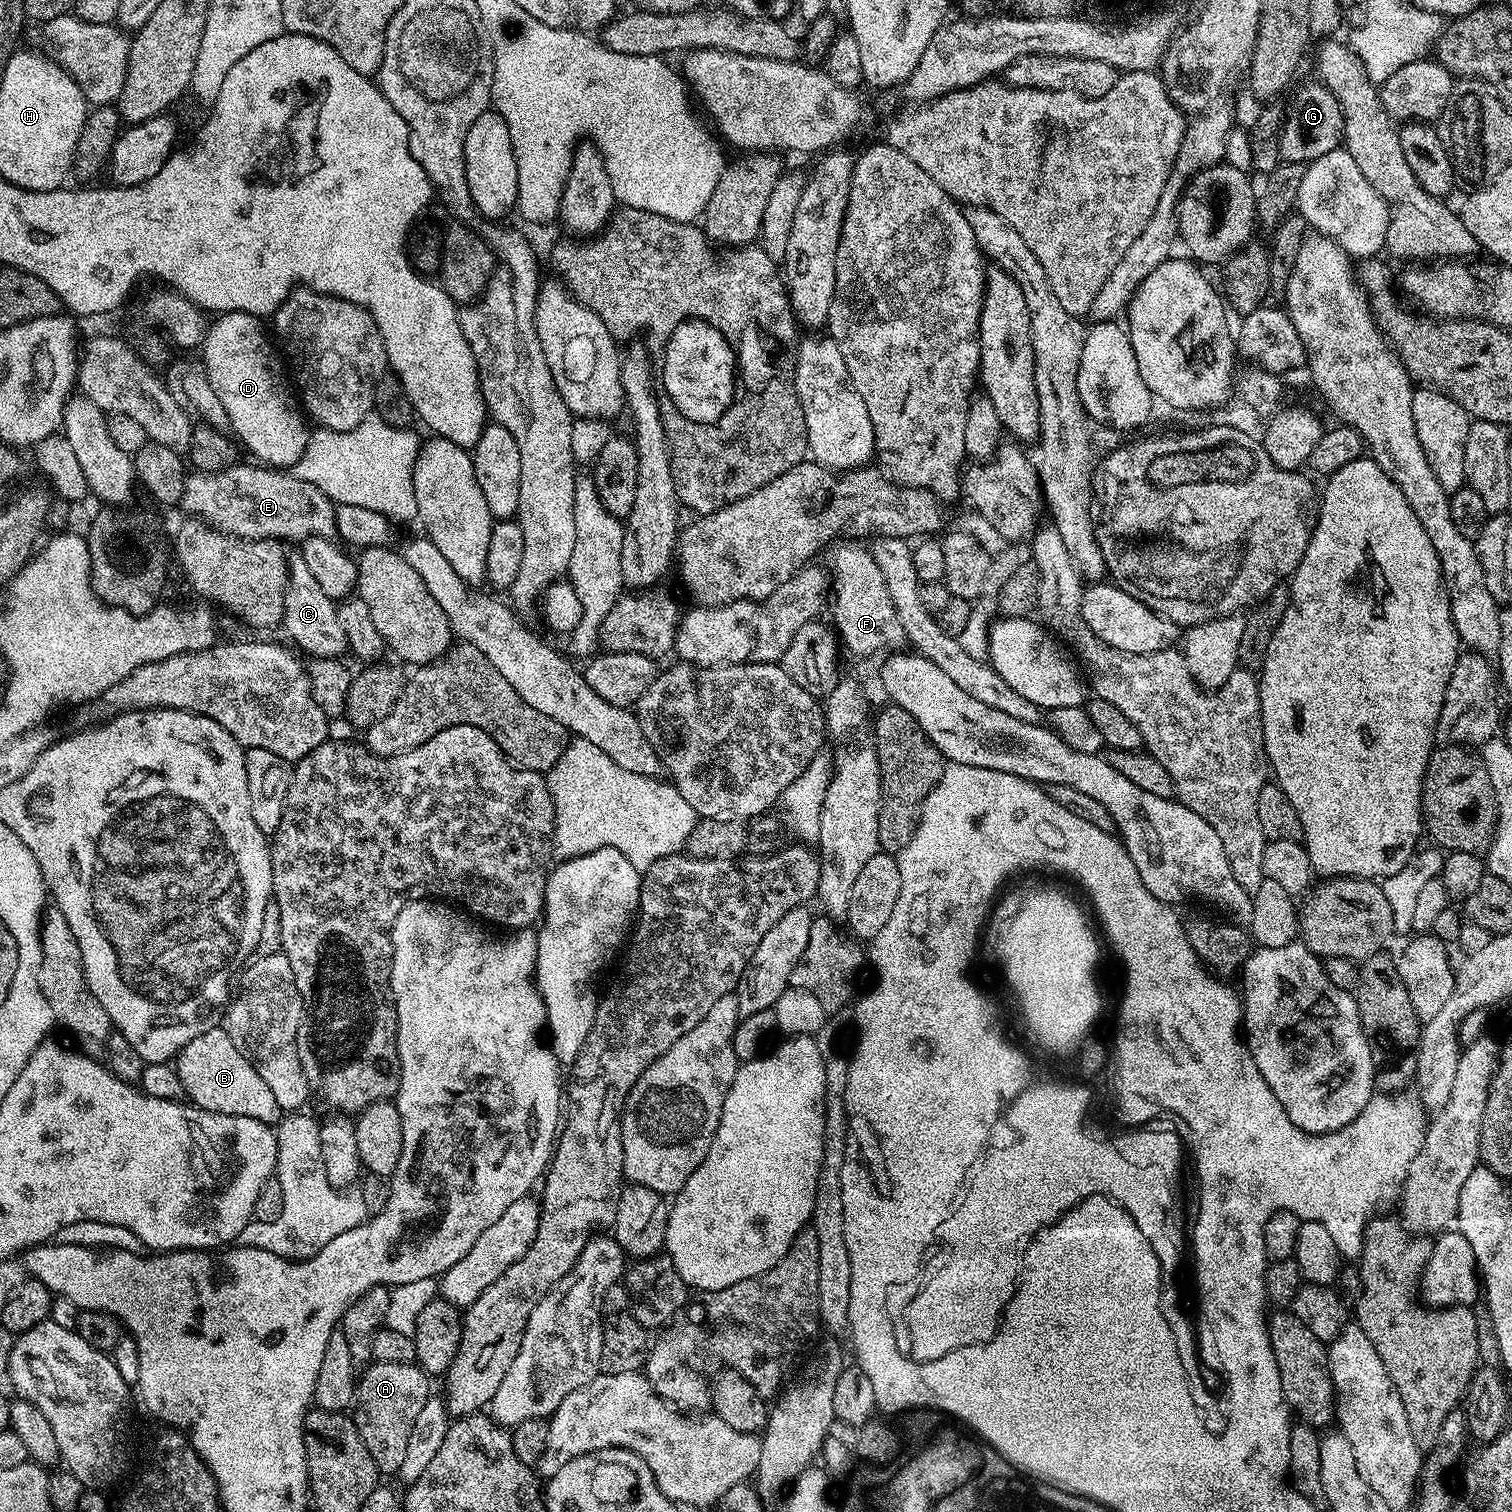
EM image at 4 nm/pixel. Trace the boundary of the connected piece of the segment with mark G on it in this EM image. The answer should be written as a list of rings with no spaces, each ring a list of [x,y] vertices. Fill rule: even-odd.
[[[1319,82],[1308,84],[1300,88],[1292,96],[1292,101],[1287,101],[1287,112],[1284,118],[1284,128],[1281,130],[1280,159],[1285,164],[1308,164],[1313,160],[1322,158],[1322,154],[1330,154],[1330,150],[1341,147],[1344,143],[1344,115],[1340,109],[1338,98],[1330,89]]]

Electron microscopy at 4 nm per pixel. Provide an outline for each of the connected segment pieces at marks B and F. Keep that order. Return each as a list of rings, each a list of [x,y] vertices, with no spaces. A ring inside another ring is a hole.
[[[213,1026],[200,1032],[175,1057],[174,1067],[182,1078],[185,1097],[195,1107],[218,1114],[230,1114],[238,1118],[254,1118],[263,1124],[277,1125],[282,1119],[282,1110],[275,1100],[270,1086],[266,1086],[262,1074],[234,1046],[227,1027]]]
[[[840,542],[831,549],[831,551],[833,550],[832,568],[830,567],[830,612],[832,608],[833,620],[831,623],[834,625],[843,647],[845,644],[854,655],[876,656],[879,652],[892,654],[905,647],[903,626],[899,621],[898,614],[895,613],[894,603],[890,600],[890,593],[883,580],[883,572],[878,568],[871,551],[865,545],[863,548],[860,544],[863,543]]]

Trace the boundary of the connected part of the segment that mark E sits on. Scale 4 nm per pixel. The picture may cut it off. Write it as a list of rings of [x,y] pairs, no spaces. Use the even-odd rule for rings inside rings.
[[[237,462],[228,468],[217,468],[215,471],[196,470],[185,475],[184,493],[180,499],[182,508],[188,511],[185,513],[189,517],[203,520],[205,524],[216,528],[219,532],[224,532],[228,536],[237,536],[243,540],[303,542],[311,536],[331,537],[336,532],[336,509],[331,498],[322,494],[318,486],[310,482],[302,482],[289,471],[252,464]]]

